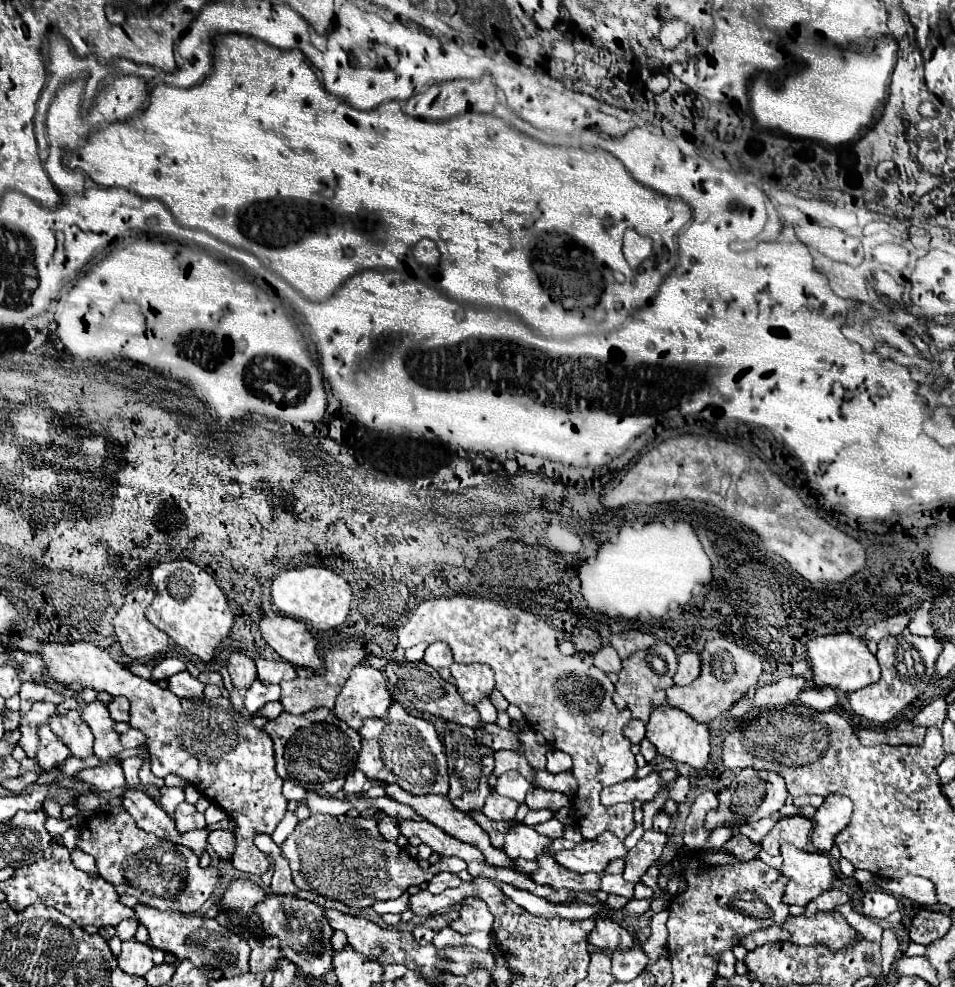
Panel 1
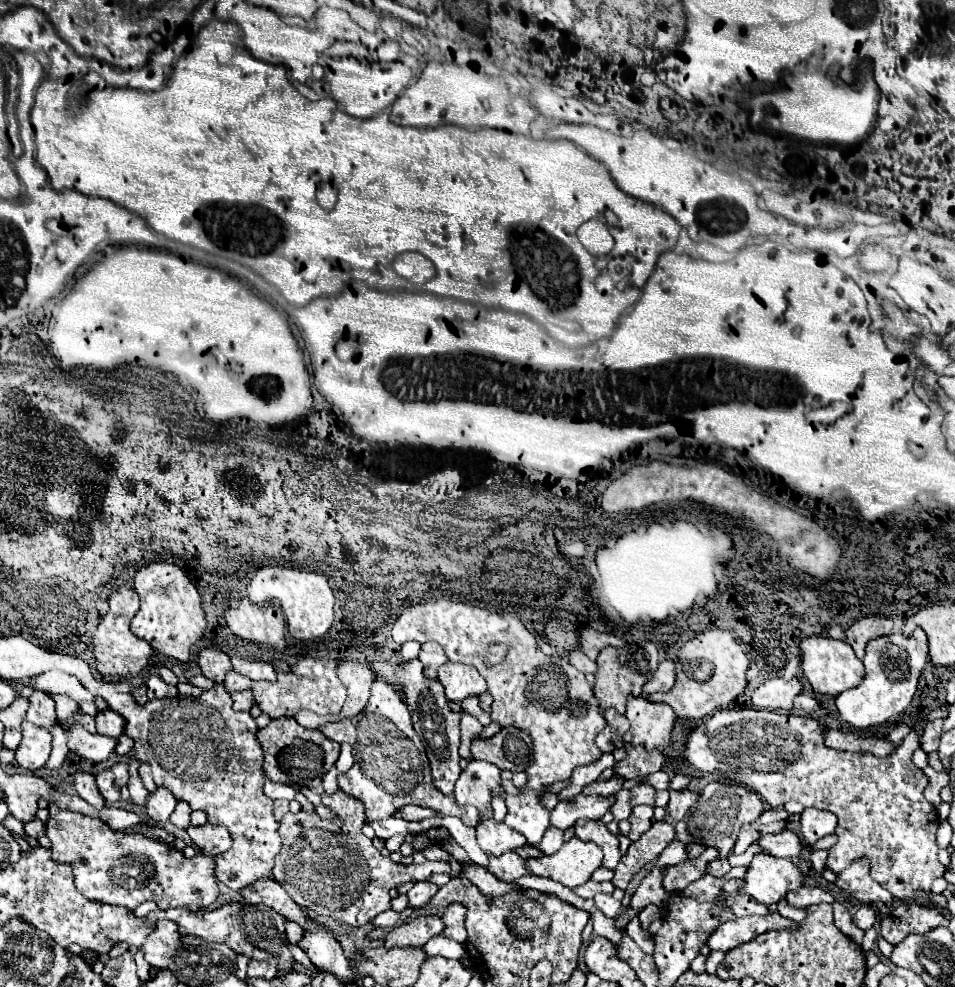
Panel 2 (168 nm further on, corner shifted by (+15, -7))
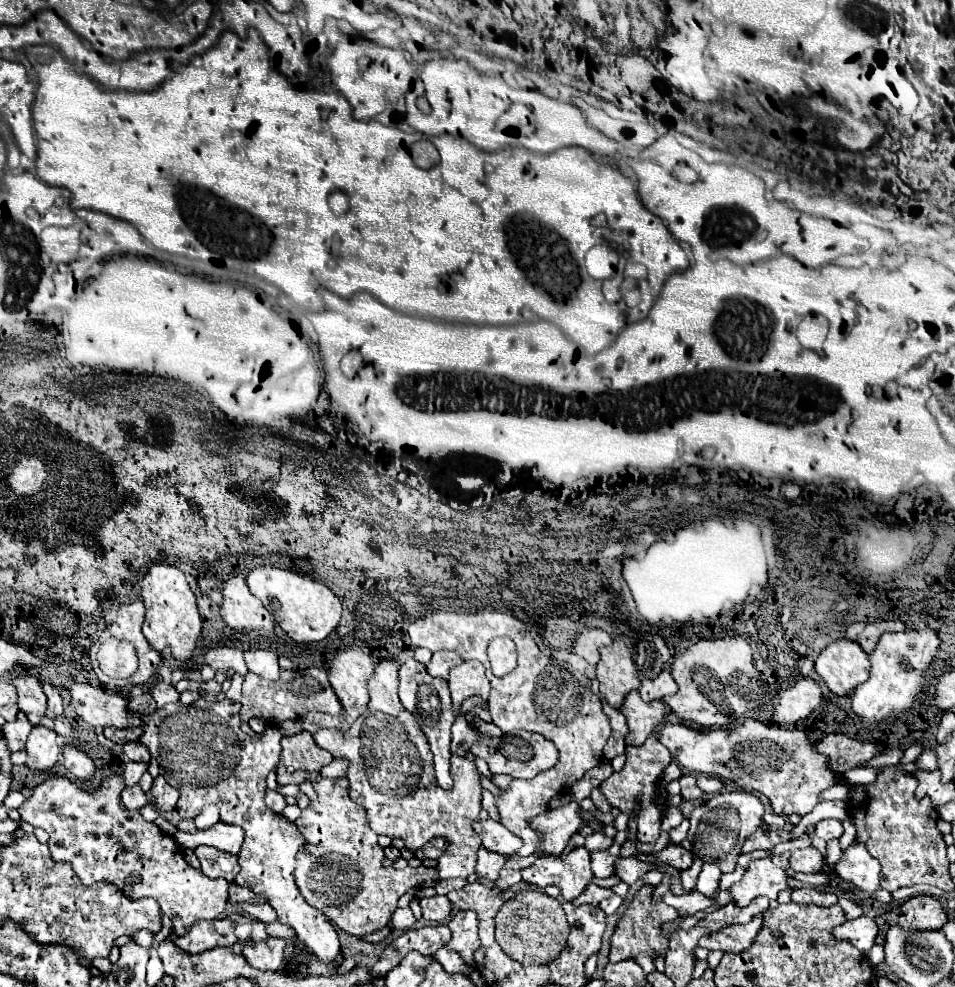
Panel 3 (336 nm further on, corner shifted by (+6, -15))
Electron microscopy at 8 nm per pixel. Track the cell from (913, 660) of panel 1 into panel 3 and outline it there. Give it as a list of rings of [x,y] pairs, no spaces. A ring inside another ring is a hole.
[[[925,626],[923,630],[907,630],[899,634],[885,634],[877,648],[869,654],[871,676],[867,682],[855,688],[853,712],[859,714],[865,722],[881,722],[887,716],[897,716],[913,706],[913,700],[923,690],[925,672],[935,658],[939,648],[939,636],[933,628]]]

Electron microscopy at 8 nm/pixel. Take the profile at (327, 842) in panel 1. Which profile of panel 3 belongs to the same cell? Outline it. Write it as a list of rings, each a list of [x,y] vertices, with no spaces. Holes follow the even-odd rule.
[[[321,778],[315,782],[313,788],[317,792],[317,798],[309,800],[309,806],[295,820],[295,826],[299,828],[299,832],[307,840],[303,850],[297,854],[295,882],[299,886],[299,892],[313,908],[327,914],[331,918],[331,922],[335,922],[335,926],[339,926],[341,930],[345,930],[353,936],[365,936],[365,934],[371,934],[375,930],[381,930],[391,920],[395,906],[397,906],[397,900],[407,890],[411,890],[419,884],[435,882],[437,870],[427,868],[427,866],[419,866],[419,868],[407,866],[403,870],[385,868],[381,864],[383,862],[383,848],[377,844],[377,834],[369,828],[365,808],[361,808],[357,802],[351,800],[349,782],[345,778],[337,778],[337,780]]]

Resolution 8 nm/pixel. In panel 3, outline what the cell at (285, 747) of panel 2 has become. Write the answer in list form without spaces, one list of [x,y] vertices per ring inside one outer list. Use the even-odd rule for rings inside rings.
[[[299,732],[295,736],[281,740],[281,760],[277,764],[277,782],[301,784],[317,782],[319,770],[333,760],[333,756],[321,750],[309,732]]]

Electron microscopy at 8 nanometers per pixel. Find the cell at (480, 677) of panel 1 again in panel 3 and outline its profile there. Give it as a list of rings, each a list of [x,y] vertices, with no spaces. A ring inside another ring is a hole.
[[[477,660],[463,662],[449,672],[449,692],[453,700],[453,710],[461,708],[461,702],[473,694],[483,700],[489,698],[489,680],[485,676],[485,666]]]

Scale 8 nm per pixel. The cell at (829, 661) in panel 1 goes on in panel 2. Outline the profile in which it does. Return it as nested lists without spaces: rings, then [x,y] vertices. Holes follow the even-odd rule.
[[[810,636],[800,642],[800,654],[802,654],[802,670],[808,678],[812,690],[816,694],[828,694],[838,696],[844,690],[860,686],[864,680],[864,664],[856,658],[852,652],[852,646],[844,640],[832,640],[824,636]]]

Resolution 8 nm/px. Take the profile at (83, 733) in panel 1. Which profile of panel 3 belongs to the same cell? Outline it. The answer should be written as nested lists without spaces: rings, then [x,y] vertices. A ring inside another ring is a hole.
[[[19,674],[11,680],[11,684],[17,688],[17,706],[21,712],[27,714],[29,722],[33,726],[39,724],[39,720],[45,716],[47,698],[41,690],[41,682],[31,674]]]

